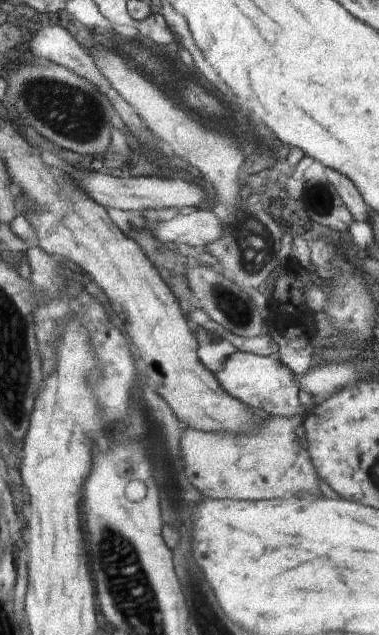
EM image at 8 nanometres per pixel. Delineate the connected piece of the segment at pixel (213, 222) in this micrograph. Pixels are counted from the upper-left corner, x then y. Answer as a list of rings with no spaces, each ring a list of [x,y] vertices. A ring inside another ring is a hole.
[[[210,206],[177,212],[169,222],[155,224],[155,240],[175,242],[188,246],[205,246],[223,236],[223,222]]]

